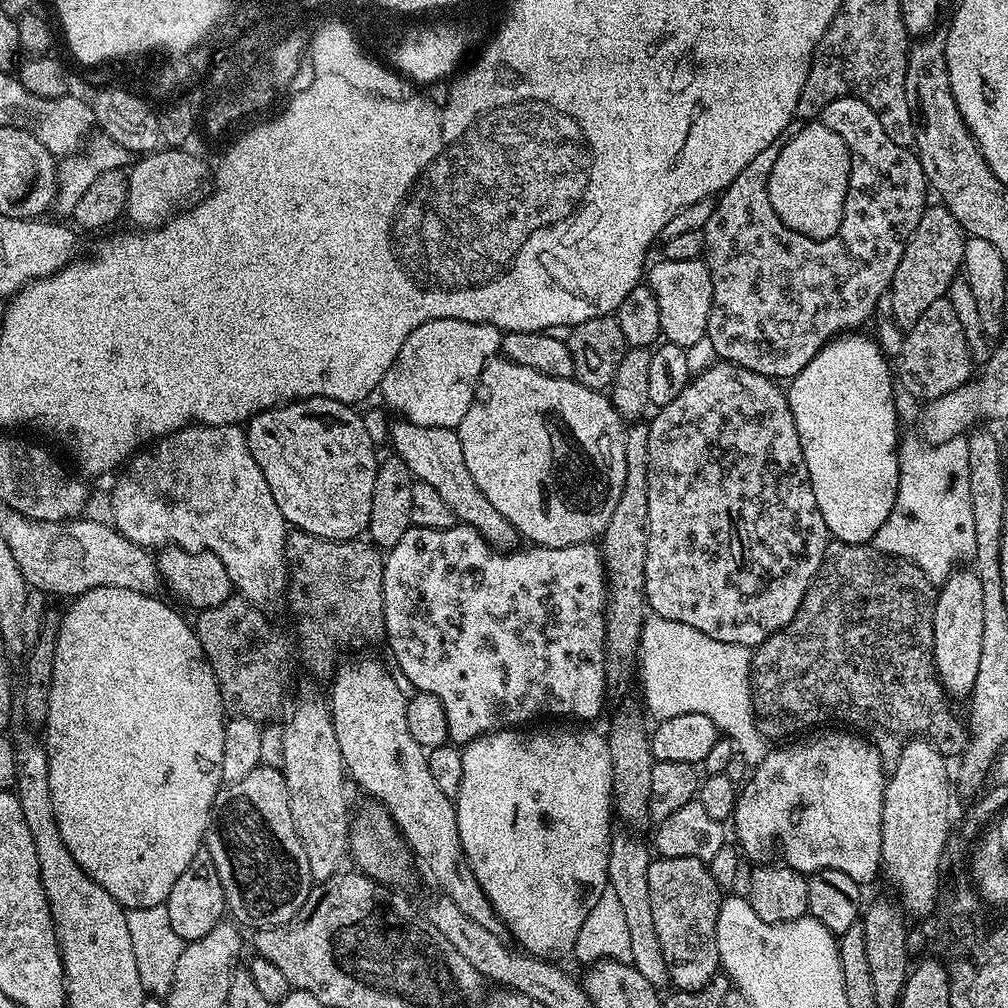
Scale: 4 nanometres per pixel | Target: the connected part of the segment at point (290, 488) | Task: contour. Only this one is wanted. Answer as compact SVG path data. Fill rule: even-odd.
M311 396L305 400L293 400L291 404L285 404L278 408L268 408L265 412L259 412L257 416L247 421L248 449L254 462L258 462L258 470L262 470L262 478L266 478L266 486L270 486L270 494L274 494L274 502L278 502L278 510L282 510L285 525L301 532L309 532L311 536L317 536L323 540L354 540L367 533L370 522L370 502L374 498L374 478L376 477L378 455L376 456L376 448L372 445L371 434L368 433L363 418L356 411L355 407L337 400Z

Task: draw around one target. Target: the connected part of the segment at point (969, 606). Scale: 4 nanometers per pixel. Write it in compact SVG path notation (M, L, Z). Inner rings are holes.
M957 570L939 585L936 602L932 605L932 629L936 676L945 693L953 701L967 701L977 677L982 647L982 583L972 570ZM956 699L956 700L955 700Z

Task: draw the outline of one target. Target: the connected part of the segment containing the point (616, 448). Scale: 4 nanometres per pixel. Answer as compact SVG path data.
M493 358L486 362L482 374L476 383L476 393L470 402L470 410L466 410L466 418L458 426L462 442L462 458L466 458L466 470L470 470L470 478L474 478L474 486L486 494L486 502L515 526L517 533L524 536L533 545L542 548L565 548L571 544L586 544L595 541L603 533L606 522L610 522L610 514L614 514L614 506L618 506L618 498L622 498L622 486L626 482L626 446L624 433L626 424L614 410L612 401L603 391L582 386L575 378L563 380L557 376L547 376L538 370L530 370L530 366L522 366L513 360Z

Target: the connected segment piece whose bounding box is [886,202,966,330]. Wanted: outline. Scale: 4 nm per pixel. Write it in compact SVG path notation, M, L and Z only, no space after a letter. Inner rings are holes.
M939 202L925 207L918 226L914 226L914 234L910 234L906 242L906 250L902 250L902 262L898 262L898 270L894 270L892 286L886 296L886 304L892 307L892 316L901 330L912 328L935 300L947 297L948 287L964 262L965 239L964 229L948 208Z

